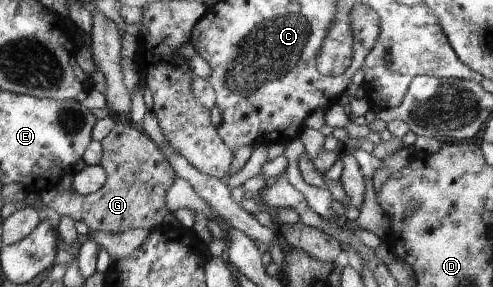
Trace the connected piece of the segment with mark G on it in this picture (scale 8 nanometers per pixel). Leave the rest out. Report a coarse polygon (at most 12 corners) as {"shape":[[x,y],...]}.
{"shape":[[145,132],[100,145],[106,183],[58,193],[49,215],[91,232],[151,231],[177,179]]}

